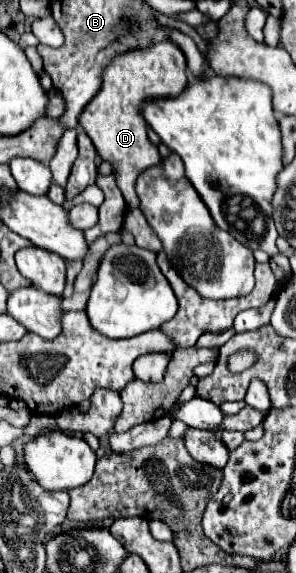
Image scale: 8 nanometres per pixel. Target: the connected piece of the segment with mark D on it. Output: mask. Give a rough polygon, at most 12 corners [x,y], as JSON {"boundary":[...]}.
{"boundary":[[173,42],[117,56],[79,116],[129,208],[137,176],[161,164],[141,114],[179,96]]}

